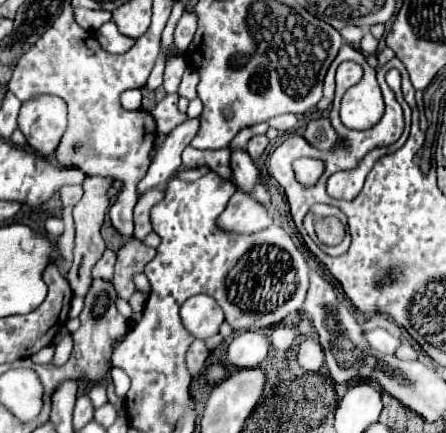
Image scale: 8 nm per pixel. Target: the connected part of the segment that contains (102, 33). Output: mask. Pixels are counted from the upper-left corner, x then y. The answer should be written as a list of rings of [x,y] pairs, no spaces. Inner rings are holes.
[[[109,20],[107,24],[103,24],[97,30],[97,38],[99,38],[103,50],[107,50],[111,54],[125,54],[135,44],[133,38],[127,38],[125,34],[119,34],[119,30],[117,30],[113,20]]]

